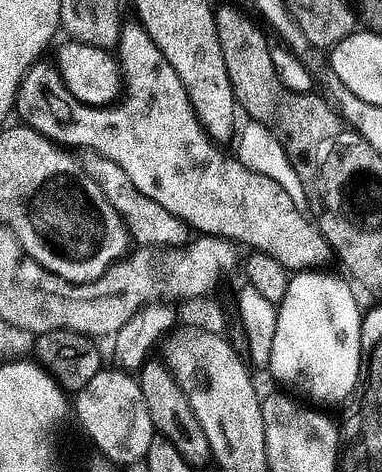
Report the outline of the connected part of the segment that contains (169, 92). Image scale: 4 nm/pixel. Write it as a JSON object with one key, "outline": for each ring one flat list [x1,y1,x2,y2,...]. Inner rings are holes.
{"outline":[[139,24,136,30,131,30,128,25,124,25,122,28,127,31,127,38,124,38,121,34,119,35,117,57,123,72,124,83,131,84,134,78,139,82,151,82,155,78,155,106,157,109,163,110,163,114,157,115,156,118,139,118,139,98,135,94,130,94,130,92,124,93,121,101,113,106,87,106,84,102,79,102,77,96,73,96,73,92,69,92,69,88,63,83,63,78,54,65,43,66,44,64,36,64,27,71,27,75,23,77,23,82,19,86,17,114,23,117,20,119,41,136,45,136,49,141,54,142,56,146,70,148,75,152,92,152,113,160,113,164,117,164,117,168,121,168,121,172,125,172,125,176,129,176,129,180,133,180,135,187,141,192,145,192,145,196,149,196,149,200,157,200,157,204,161,204,161,208,165,208,165,212,177,216,186,226,191,227,192,231,198,232,200,235,226,238,228,241,242,244,244,247,246,247,245,245,252,246,250,248,252,251,273,256,289,272,310,271,312,268,326,267,326,262,332,261,333,253,331,246,323,238,318,225,304,211,298,210,294,206,289,192,285,192,285,188,281,188,281,184,277,184,277,180,269,180,269,176,253,172,248,166,244,166,238,157,231,155,230,158,223,151,226,149,220,148,211,141,210,136,205,132,205,128,199,123,197,112,189,100,189,92,185,92,185,84,181,84,181,76,177,76,177,72,173,72,173,64,169,64,169,60,165,60,165,56,161,52,161,48,157,48,157,44,153,44,147,29,142,24]]}

